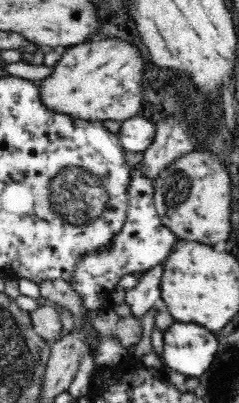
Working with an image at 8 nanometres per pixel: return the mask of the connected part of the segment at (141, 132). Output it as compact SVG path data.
M134 115L121 123L116 137L123 149L133 153L142 153L153 144L157 135L157 124L142 115Z

